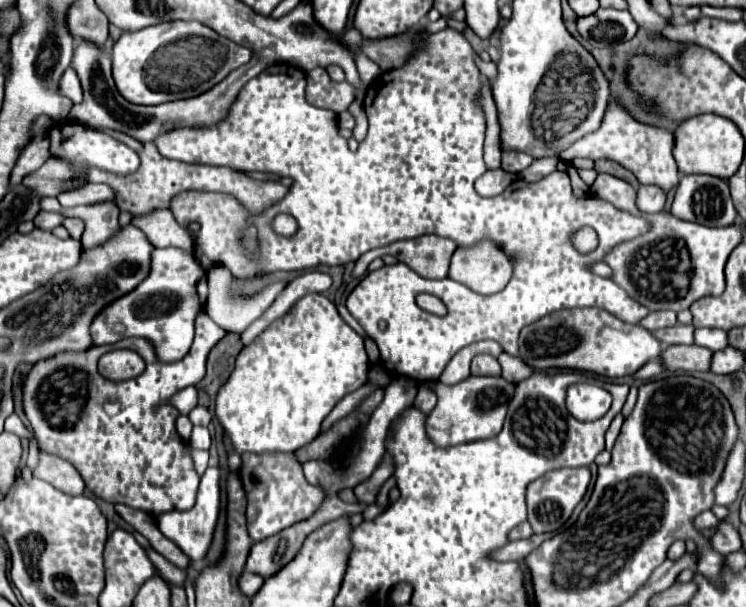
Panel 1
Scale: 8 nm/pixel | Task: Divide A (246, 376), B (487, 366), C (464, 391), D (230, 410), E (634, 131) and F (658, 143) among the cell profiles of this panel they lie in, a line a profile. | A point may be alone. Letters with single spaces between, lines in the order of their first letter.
A D
B
C
E F

